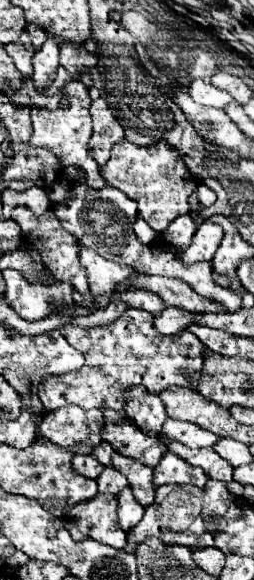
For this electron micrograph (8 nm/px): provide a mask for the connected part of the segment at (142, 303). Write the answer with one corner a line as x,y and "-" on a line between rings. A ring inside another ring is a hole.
127,281
117,287
115,299
119,299
119,297
125,303
131,303
131,307
145,309
145,311
149,311
153,315
155,315
155,311
161,311
165,307
165,303
159,299
159,295
155,295
151,291
127,291

